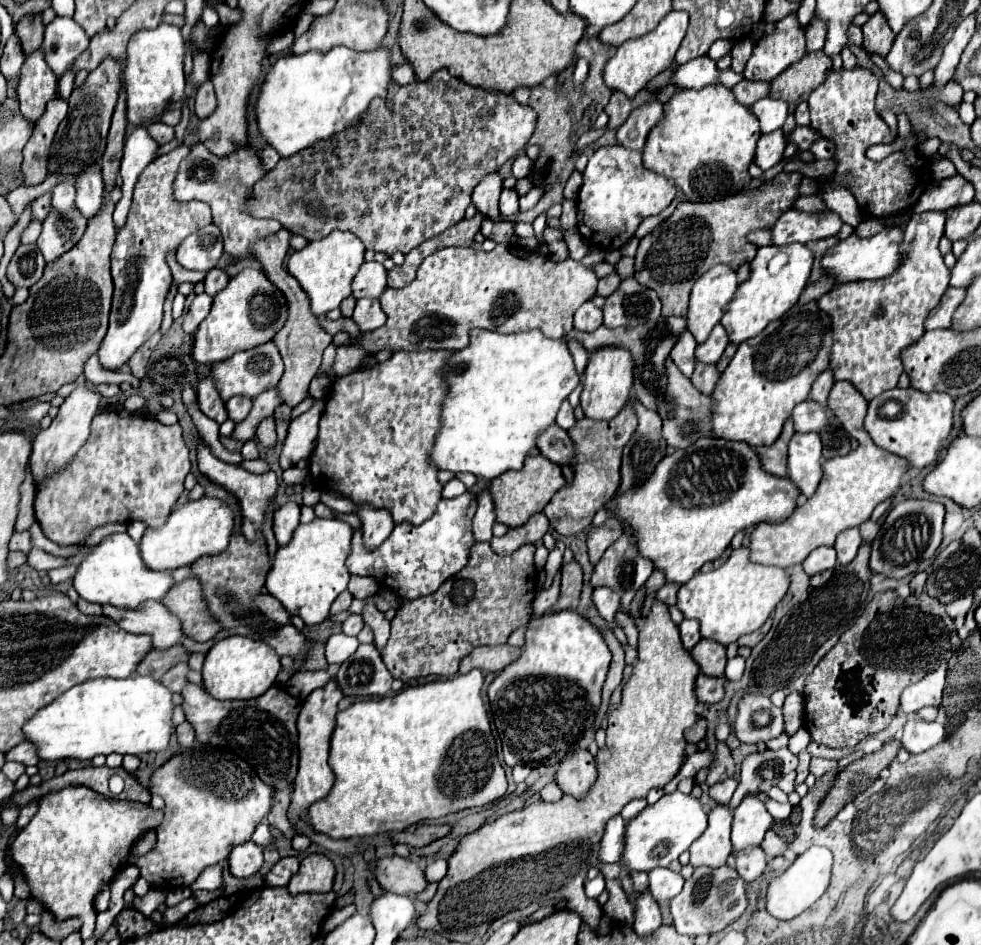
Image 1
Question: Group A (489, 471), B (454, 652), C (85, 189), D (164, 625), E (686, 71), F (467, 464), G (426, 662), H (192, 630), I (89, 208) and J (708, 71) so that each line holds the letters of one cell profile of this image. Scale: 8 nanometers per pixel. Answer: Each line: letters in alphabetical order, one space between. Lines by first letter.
A F
B G
C I
D
E J
H

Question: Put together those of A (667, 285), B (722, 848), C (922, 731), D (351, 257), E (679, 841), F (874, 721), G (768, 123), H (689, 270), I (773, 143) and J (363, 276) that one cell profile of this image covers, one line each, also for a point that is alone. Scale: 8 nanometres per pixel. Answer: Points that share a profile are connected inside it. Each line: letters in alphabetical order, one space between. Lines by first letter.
A H
B
C
D
E
F
G
I
J

